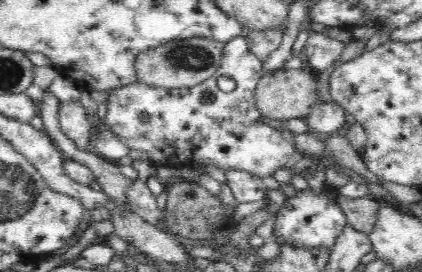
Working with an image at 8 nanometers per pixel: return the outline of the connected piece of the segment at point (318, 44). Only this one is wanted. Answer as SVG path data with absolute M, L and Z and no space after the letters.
M311 30L304 48L311 71L318 74L340 59L346 44Z

